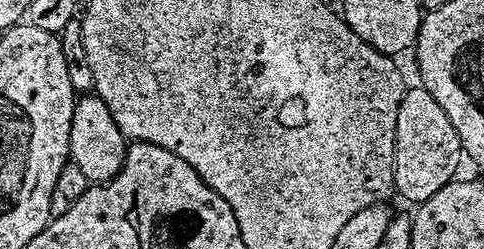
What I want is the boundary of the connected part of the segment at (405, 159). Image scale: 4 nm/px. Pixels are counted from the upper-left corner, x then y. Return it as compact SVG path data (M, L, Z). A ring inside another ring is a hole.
M422 85L408 86L401 97L401 105L397 109L397 133L395 134L395 186L394 190L399 191L403 199L408 199L411 205L423 203L437 189L441 189L446 183L451 182L460 174L459 162L464 162L465 156L461 137L457 137L457 129L449 121L445 109L433 101L433 93L429 93Z

